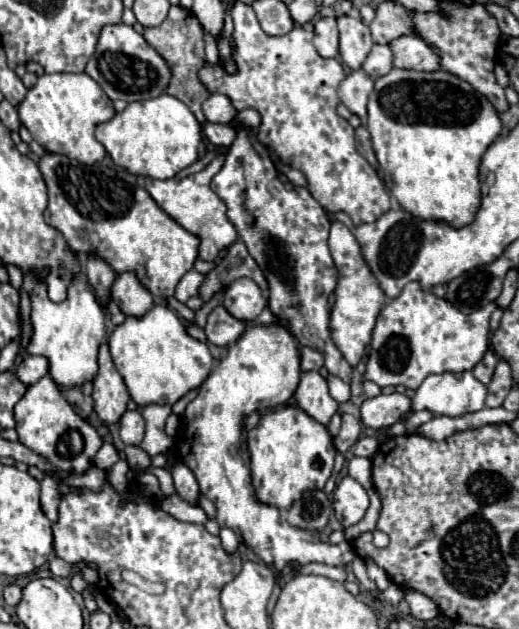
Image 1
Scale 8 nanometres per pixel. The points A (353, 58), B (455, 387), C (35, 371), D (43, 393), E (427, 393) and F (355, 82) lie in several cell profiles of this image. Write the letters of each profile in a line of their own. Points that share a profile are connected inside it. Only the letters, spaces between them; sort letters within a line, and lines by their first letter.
A
B E
C
D
F

